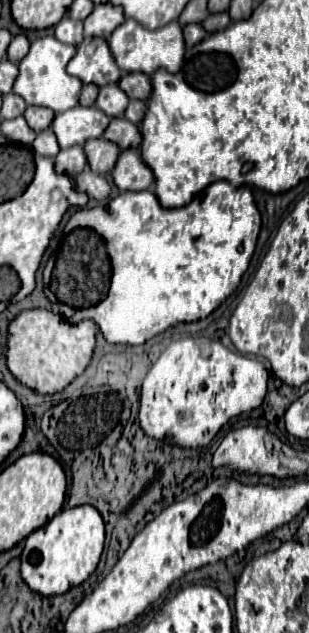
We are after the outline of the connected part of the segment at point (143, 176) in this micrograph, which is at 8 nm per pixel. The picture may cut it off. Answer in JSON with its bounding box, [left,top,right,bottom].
[111,148,155,192]

